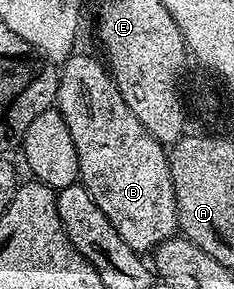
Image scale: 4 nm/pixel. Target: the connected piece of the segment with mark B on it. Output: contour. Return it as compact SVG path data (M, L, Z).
M75 52L61 63L56 109L64 116L64 124L72 132L72 144L76 144L78 177L100 212L108 216L128 248L153 252L161 242L175 237L178 230L170 159L163 143L157 142L132 116L109 69L99 59L98 62Z

